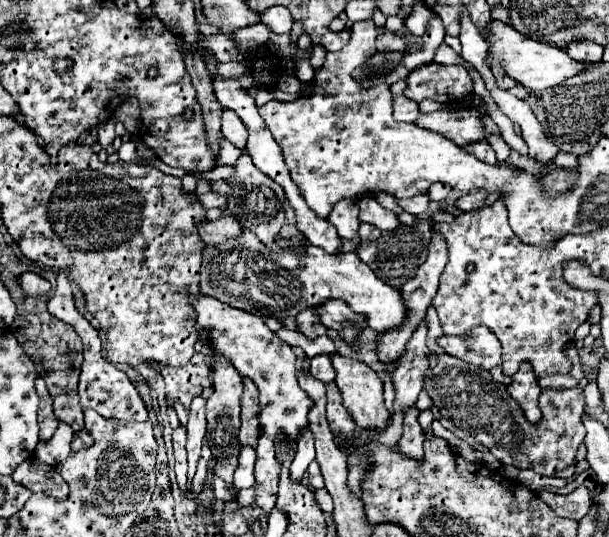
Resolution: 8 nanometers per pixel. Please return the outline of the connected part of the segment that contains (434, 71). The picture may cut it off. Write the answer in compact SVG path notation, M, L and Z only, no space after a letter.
M436 62L412 70L404 88L404 96L414 102L430 98L442 104L462 100L472 92L472 78L464 66L442 66Z

